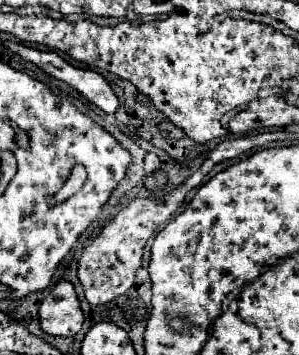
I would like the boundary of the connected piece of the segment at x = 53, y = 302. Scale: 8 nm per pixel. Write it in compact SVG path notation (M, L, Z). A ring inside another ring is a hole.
M61 280L39 308L41 330L49 336L75 336L83 326L83 312L73 284Z

